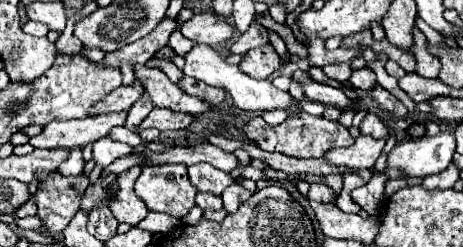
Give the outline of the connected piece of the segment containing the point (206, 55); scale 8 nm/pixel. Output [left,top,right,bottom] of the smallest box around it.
[184,45,302,115]

